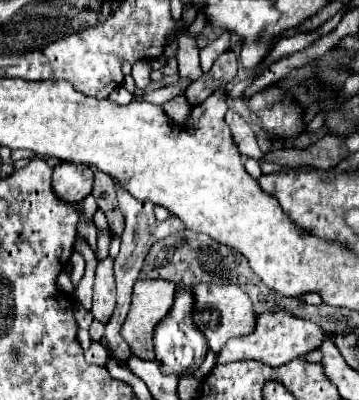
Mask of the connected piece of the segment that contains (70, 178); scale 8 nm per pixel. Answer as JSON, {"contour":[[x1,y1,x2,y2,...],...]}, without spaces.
{"contour":[[58,163,54,167,52,187,66,205,78,205,92,191,92,169,76,163]]}

